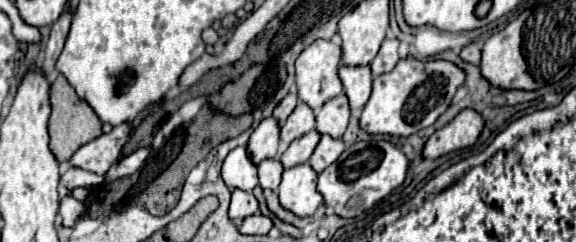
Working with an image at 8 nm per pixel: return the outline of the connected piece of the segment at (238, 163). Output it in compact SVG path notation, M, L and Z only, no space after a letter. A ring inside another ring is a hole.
M235 147L223 161L221 177L227 187L235 187L241 191L253 191L257 187L257 167L247 157L245 147Z

